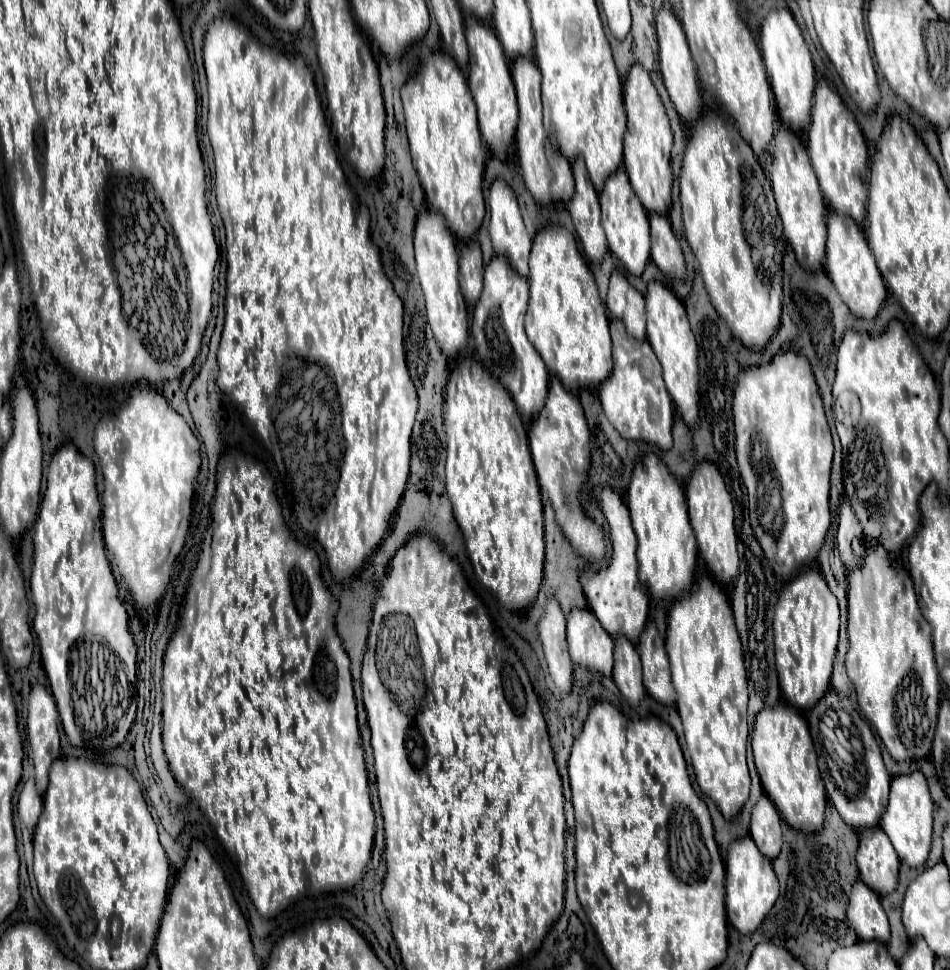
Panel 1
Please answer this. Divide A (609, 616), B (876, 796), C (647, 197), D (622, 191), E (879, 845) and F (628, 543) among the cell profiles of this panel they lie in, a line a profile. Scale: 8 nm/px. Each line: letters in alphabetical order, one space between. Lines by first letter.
A F
B
C
D
E

